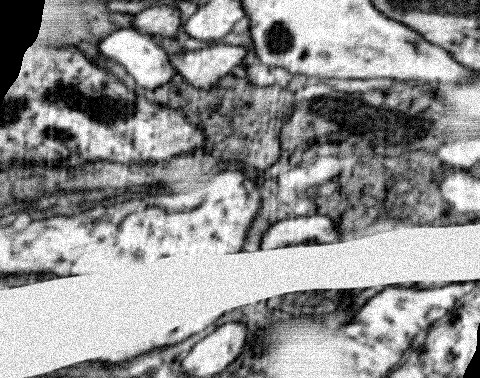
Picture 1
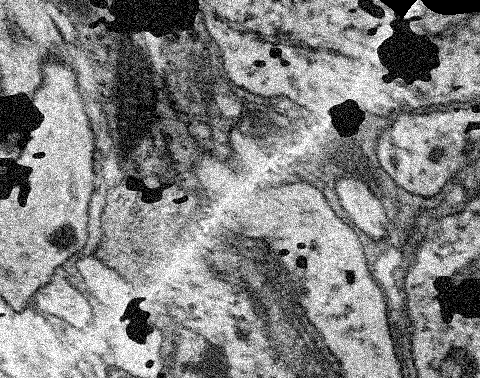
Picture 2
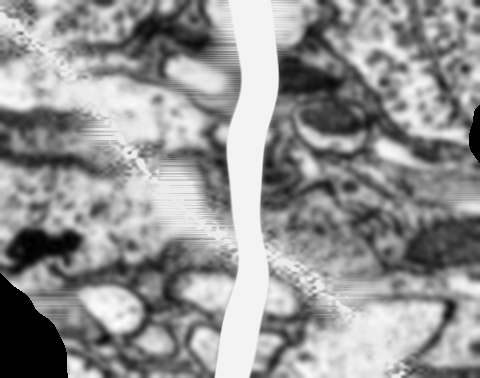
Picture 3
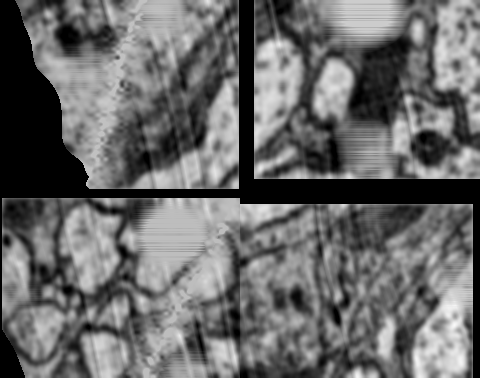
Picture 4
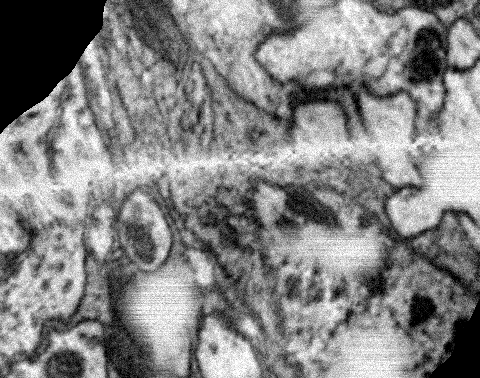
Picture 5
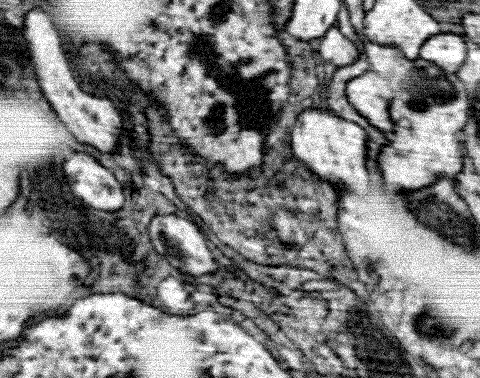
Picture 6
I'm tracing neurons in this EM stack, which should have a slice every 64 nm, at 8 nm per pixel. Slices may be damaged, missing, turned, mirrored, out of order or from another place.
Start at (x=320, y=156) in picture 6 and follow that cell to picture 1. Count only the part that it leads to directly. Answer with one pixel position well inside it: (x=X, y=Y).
(x=202, y=71)

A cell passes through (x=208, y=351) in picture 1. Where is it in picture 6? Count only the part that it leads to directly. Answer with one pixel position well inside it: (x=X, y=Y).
(x=90, y=180)

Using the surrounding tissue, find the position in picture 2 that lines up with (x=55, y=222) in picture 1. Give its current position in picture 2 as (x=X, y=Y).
(x=343, y=377)

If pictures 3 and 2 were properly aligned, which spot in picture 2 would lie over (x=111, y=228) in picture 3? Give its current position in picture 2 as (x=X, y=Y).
(x=212, y=322)

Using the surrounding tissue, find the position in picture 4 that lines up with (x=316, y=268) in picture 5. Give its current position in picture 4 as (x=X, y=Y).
(x=187, y=11)

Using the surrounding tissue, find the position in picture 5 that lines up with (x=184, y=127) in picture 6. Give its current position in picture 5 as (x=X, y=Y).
(x=275, y=269)

